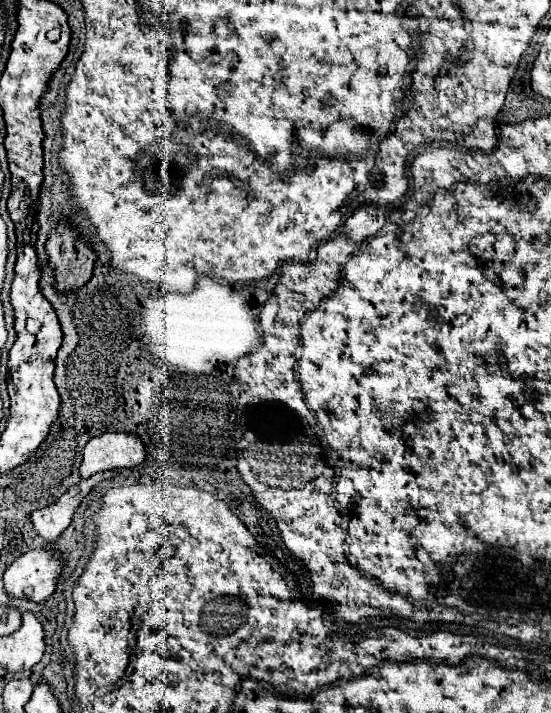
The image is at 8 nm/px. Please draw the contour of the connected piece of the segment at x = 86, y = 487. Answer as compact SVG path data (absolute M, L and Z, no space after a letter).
M106 471L106 473L96 473L88 479L82 479L78 485L74 485L70 491L66 491L56 503L50 507L44 507L40 511L32 513L32 523L34 529L46 539L46 541L56 541L58 535L70 525L78 505L82 499L104 479L112 479L118 471Z

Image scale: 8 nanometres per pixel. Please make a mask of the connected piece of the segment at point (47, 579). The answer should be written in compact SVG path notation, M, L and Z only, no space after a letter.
M32 549L20 555L4 573L10 597L26 597L36 603L46 601L62 573L66 553L54 549Z

